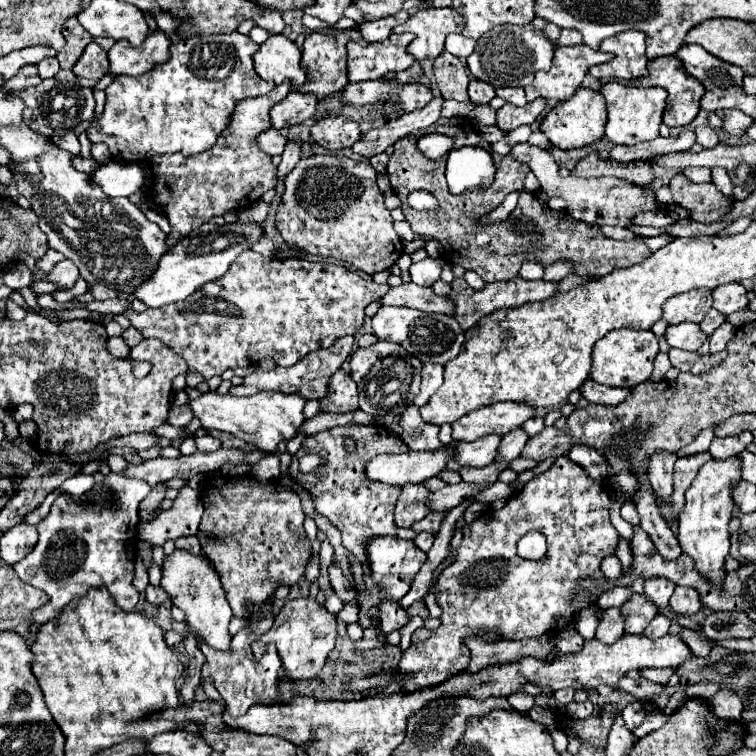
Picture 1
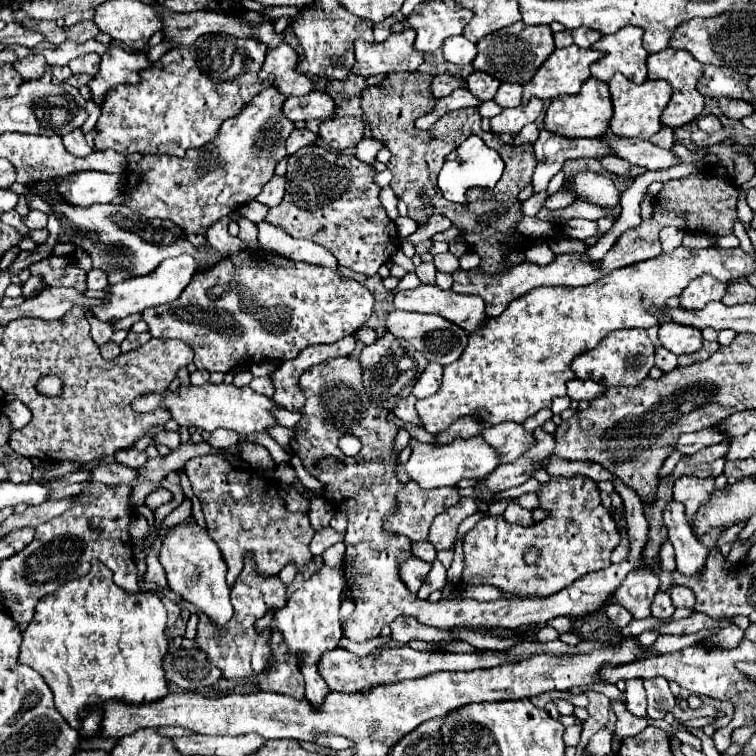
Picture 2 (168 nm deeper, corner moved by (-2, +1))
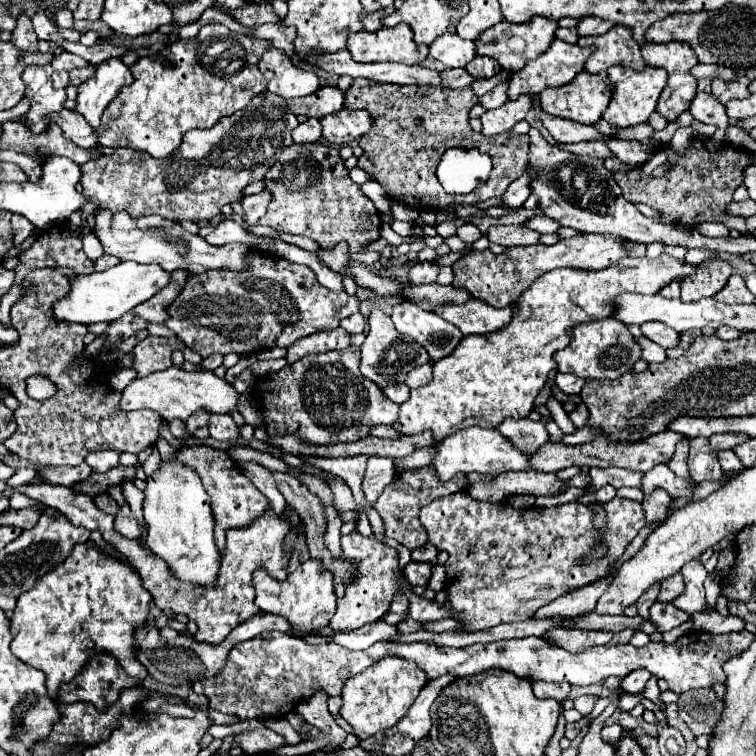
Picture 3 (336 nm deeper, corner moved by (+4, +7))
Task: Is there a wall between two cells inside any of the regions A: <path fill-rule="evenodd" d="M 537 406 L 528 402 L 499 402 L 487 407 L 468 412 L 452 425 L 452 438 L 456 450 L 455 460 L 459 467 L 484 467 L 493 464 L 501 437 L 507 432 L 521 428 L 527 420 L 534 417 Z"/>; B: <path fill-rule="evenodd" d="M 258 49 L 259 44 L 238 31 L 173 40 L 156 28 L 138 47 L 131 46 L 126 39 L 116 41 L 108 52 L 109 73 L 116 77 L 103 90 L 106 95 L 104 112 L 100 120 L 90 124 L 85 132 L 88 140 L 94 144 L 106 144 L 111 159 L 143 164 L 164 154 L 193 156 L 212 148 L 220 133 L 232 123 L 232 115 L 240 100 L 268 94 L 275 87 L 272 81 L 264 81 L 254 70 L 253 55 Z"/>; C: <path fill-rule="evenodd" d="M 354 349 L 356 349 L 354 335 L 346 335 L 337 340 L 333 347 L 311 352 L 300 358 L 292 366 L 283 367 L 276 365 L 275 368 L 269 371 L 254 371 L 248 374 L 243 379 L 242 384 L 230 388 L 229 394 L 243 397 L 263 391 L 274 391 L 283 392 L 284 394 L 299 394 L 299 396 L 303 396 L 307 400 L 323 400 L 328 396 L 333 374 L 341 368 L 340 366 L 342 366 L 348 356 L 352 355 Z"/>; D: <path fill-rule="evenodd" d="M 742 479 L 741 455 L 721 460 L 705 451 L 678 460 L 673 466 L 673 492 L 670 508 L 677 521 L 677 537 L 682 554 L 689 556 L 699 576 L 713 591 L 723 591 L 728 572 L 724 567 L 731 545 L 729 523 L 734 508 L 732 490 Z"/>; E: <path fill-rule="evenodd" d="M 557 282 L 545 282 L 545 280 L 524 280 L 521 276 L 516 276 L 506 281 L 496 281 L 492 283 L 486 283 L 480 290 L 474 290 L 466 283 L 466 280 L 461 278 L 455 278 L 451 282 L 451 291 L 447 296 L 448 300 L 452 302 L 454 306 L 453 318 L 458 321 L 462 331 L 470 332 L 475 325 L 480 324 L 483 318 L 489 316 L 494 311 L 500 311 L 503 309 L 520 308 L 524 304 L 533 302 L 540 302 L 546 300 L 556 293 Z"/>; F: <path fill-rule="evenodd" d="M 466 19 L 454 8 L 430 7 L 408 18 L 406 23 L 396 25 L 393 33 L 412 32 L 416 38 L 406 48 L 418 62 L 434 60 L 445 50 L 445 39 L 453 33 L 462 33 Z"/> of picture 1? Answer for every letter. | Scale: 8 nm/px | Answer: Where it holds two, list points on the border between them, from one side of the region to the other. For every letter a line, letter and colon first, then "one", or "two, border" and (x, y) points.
A: two, border (501, 436), (492, 433), (477, 437), (472, 441), (460, 439), (454, 442)
B: two, border (173, 40), (167, 60), (156, 63), (138, 75), (116, 75)
C: one
D: two, border (713, 457), (708, 459), (699, 468), (685, 490), (683, 507), (678, 514), (677, 520)
E: one
F: one

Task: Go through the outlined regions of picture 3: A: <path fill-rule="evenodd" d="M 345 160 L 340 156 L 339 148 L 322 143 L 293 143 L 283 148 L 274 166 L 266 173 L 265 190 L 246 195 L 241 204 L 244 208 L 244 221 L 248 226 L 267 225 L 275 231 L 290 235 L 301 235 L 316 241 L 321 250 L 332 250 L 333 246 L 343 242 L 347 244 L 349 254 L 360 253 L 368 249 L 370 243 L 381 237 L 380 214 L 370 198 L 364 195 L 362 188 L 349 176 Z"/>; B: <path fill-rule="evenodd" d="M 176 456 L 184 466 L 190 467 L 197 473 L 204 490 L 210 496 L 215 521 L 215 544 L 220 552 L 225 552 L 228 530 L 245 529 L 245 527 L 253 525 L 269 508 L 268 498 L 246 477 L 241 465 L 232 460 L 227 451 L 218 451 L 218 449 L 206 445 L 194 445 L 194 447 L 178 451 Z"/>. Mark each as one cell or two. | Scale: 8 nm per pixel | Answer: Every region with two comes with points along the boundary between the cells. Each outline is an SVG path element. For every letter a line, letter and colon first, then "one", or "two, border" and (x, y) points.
A: two, border (265, 190), (271, 197), (266, 212), (257, 222)
B: one

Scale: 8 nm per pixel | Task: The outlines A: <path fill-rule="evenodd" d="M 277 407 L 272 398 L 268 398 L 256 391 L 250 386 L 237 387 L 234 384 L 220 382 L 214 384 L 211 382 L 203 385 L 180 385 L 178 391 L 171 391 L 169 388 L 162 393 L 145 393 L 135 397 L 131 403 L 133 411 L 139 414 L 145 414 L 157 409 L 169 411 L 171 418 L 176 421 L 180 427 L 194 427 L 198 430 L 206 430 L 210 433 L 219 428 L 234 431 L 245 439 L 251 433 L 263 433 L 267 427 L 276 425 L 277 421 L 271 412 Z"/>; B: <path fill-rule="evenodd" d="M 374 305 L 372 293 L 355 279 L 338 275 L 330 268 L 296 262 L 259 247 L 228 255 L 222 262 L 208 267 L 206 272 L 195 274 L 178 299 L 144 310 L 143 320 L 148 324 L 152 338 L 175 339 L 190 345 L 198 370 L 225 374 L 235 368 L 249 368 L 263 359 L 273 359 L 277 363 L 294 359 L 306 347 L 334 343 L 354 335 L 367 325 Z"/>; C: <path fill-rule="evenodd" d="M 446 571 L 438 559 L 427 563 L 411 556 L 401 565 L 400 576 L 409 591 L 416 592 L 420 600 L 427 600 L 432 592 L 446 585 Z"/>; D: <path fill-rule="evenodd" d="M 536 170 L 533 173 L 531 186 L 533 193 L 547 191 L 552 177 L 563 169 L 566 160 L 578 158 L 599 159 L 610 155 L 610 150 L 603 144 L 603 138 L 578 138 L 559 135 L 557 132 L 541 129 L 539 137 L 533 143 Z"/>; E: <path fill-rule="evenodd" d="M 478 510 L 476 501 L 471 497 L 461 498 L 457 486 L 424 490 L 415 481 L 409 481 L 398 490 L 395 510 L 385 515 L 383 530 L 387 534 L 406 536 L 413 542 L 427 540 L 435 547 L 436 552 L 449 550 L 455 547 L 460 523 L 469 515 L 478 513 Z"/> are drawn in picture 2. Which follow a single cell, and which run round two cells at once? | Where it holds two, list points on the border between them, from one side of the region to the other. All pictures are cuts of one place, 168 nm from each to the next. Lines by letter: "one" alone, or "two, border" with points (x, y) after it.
A: one
B: one
C: two, border (432, 563), (425, 578), (417, 593)
D: one
E: two, border (460, 497), (457, 502), (432, 521), (427, 539)

